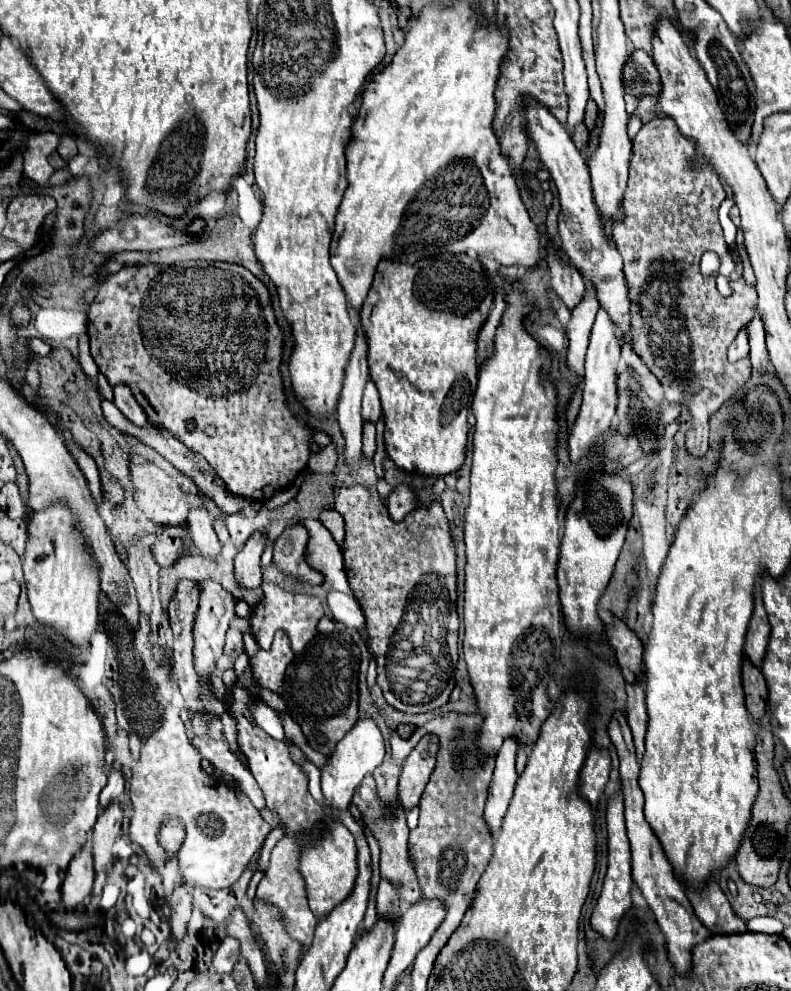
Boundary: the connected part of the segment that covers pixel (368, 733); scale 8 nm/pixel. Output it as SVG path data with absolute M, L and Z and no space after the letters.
M365 715L339 741L337 749L331 755L331 761L321 769L321 789L325 795L325 807L331 805L331 807L347 809L361 779L367 773L373 773L383 763L383 759L385 759L385 739L379 731L375 719L371 715Z

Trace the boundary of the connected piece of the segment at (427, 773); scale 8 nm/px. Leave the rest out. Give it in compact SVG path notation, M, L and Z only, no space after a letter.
M425 735L407 755L399 777L399 797L405 809L419 805L421 793L435 769L437 747L439 747L437 735Z

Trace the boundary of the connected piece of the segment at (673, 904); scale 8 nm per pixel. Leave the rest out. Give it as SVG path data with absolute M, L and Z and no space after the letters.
M615 713L609 723L609 737L611 743L617 749L619 755L619 773L621 773L621 791L625 799L625 821L627 821L627 837L631 841L631 867L633 867L633 881L641 887L651 911L657 917L657 923L667 939L667 951L671 963L677 967L679 973L689 973L691 969L691 947L705 941L711 933L701 925L697 915L693 913L693 907L679 883L679 879L673 873L673 865L669 865L669 859L665 857L665 851L661 849L661 843L657 841L657 835L653 829L649 829L649 823L643 817L643 791L637 783L639 779L639 763L635 757L633 737L631 729L625 721L625 715Z

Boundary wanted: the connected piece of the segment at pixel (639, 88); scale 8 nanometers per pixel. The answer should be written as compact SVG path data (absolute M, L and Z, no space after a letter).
M641 49L633 51L631 59L625 65L623 77L625 77L625 87L635 97L643 99L643 97L651 97L651 95L661 93L661 81L659 81L659 73L655 69L655 63Z

